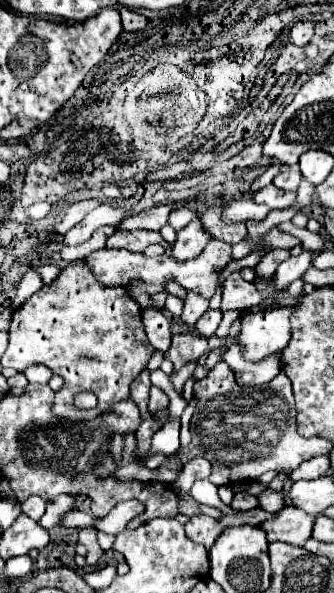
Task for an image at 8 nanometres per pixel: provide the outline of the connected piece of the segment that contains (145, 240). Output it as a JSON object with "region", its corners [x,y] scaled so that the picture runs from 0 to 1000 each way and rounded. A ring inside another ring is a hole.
{"region":[[[401,388],[401,391],[341,391],[317,415],[329,418],[377,418],[395,425],[431,425],[443,411],[485,411],[503,415],[491,408],[491,401],[479,398],[479,391],[449,391],[449,388]]]}

